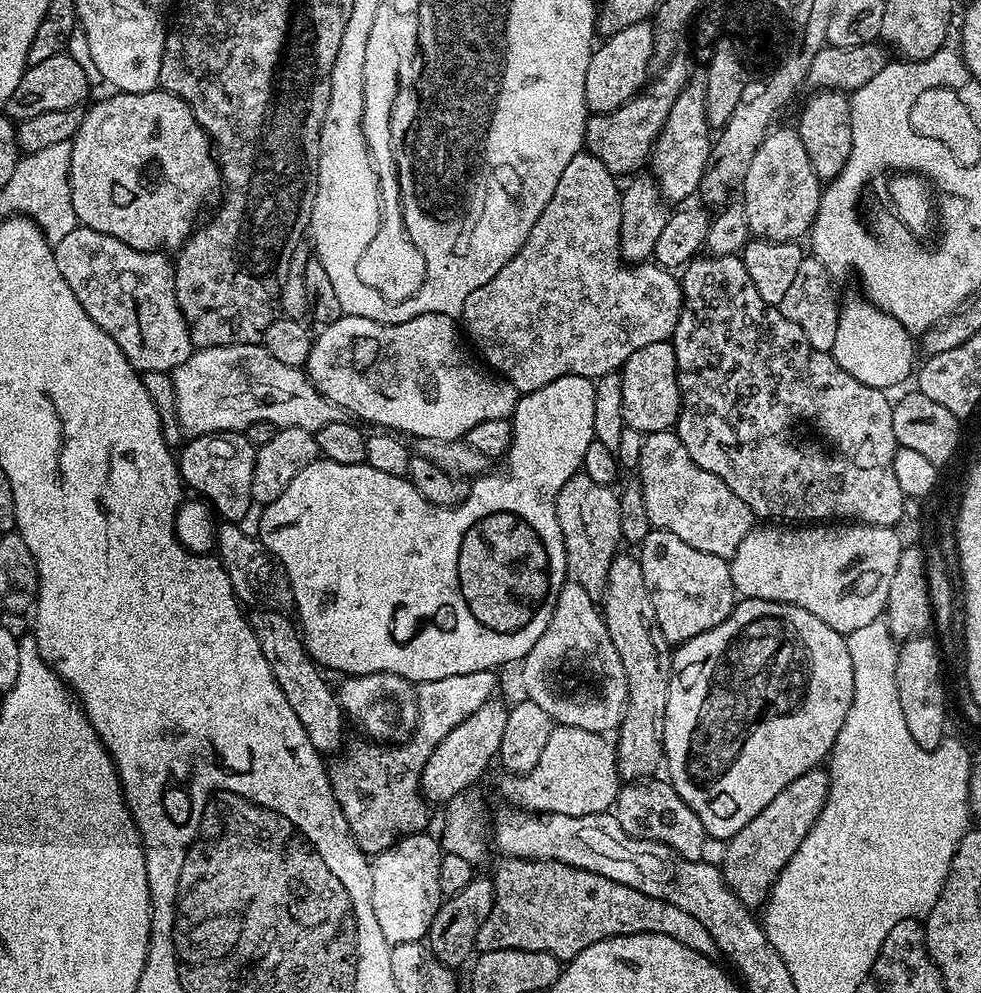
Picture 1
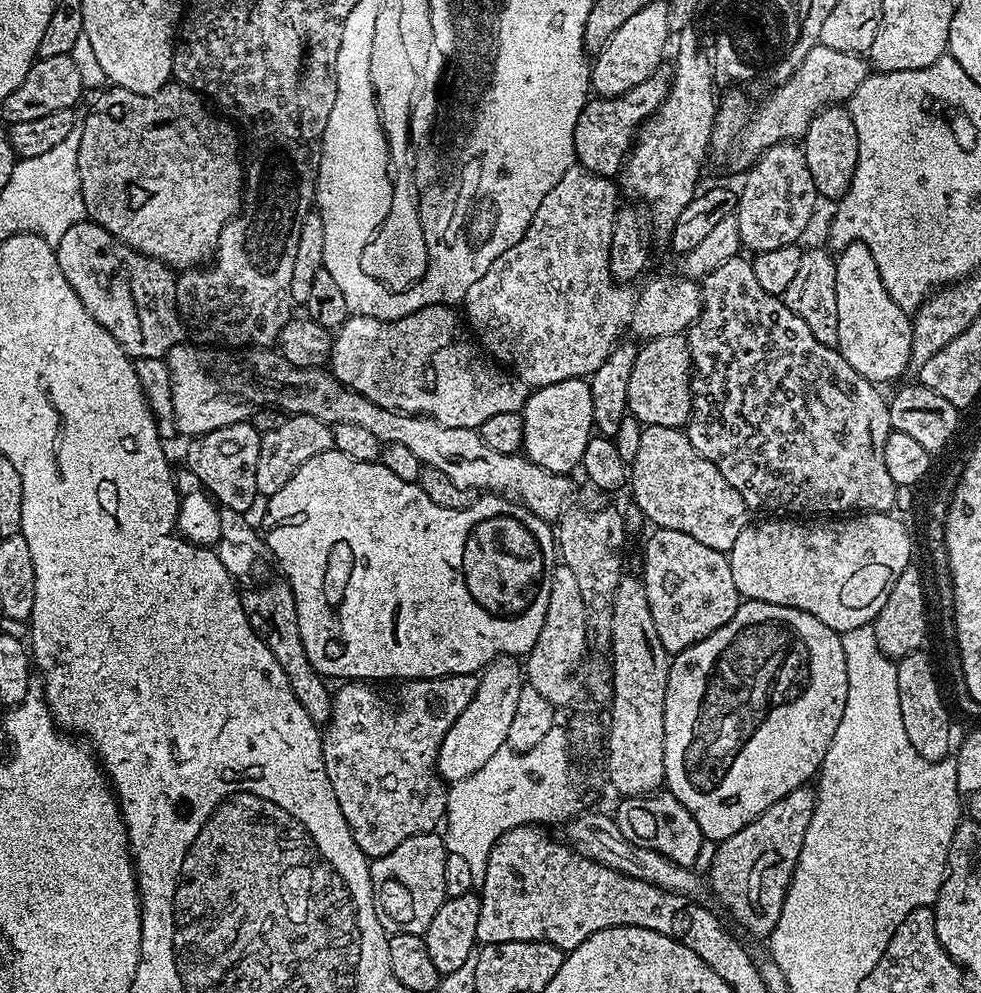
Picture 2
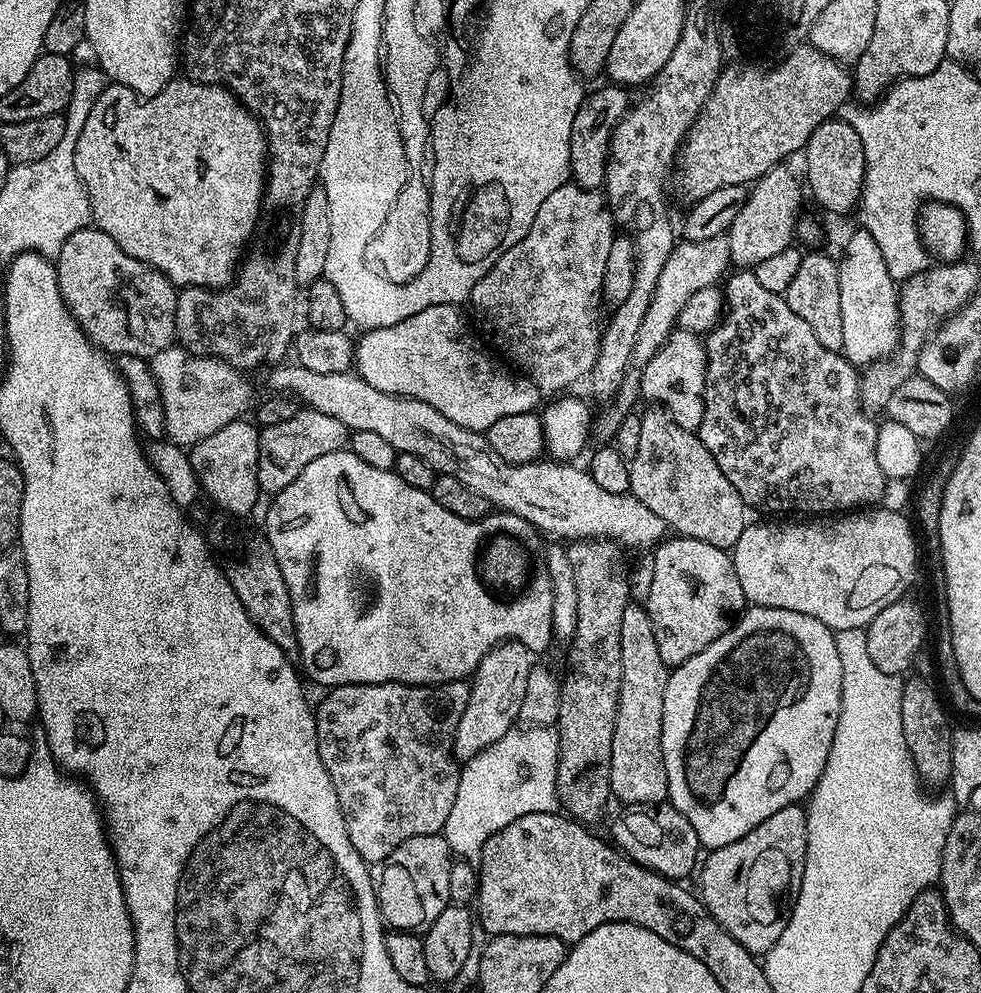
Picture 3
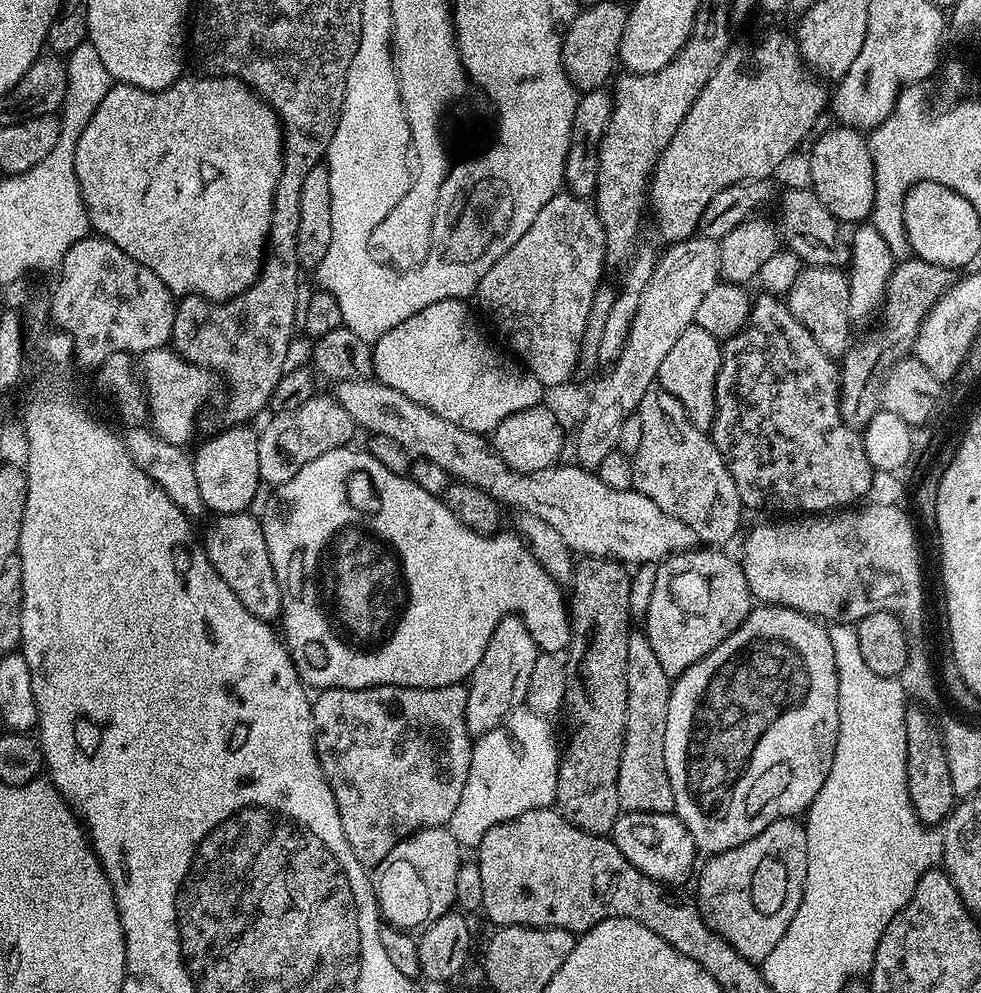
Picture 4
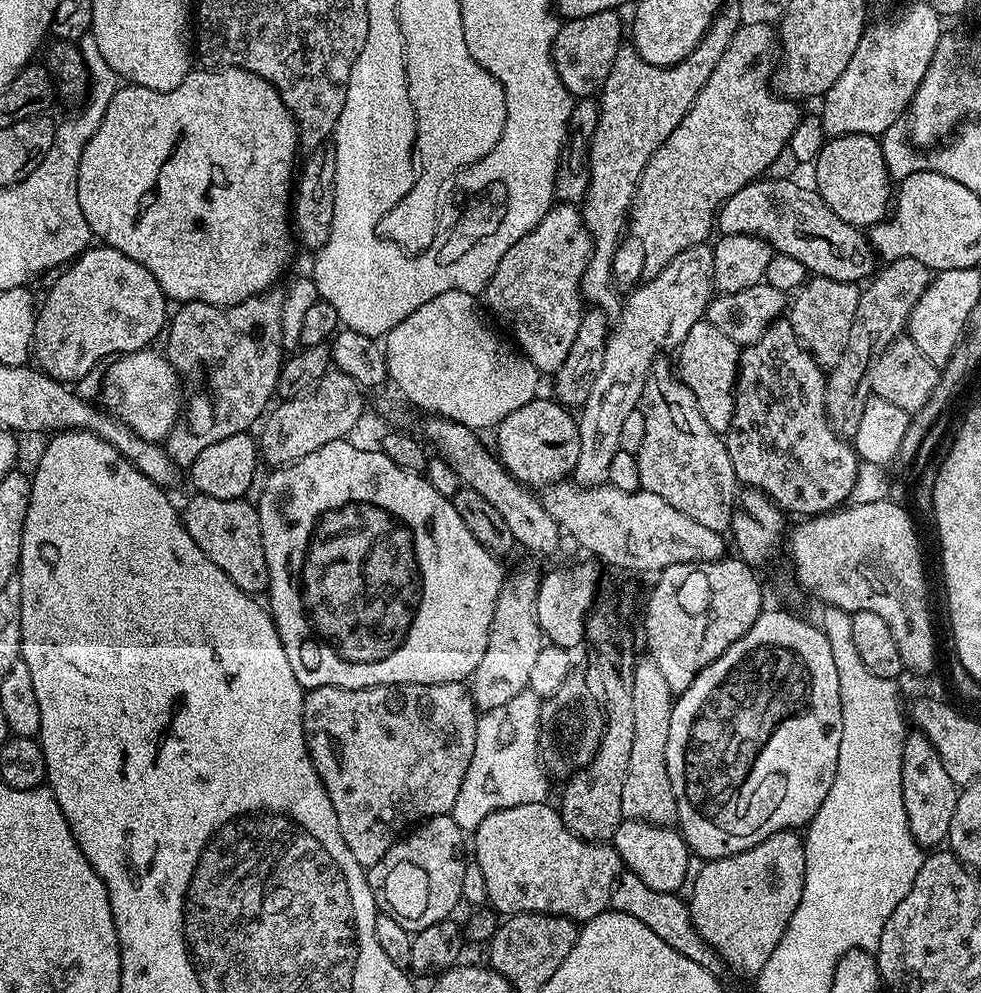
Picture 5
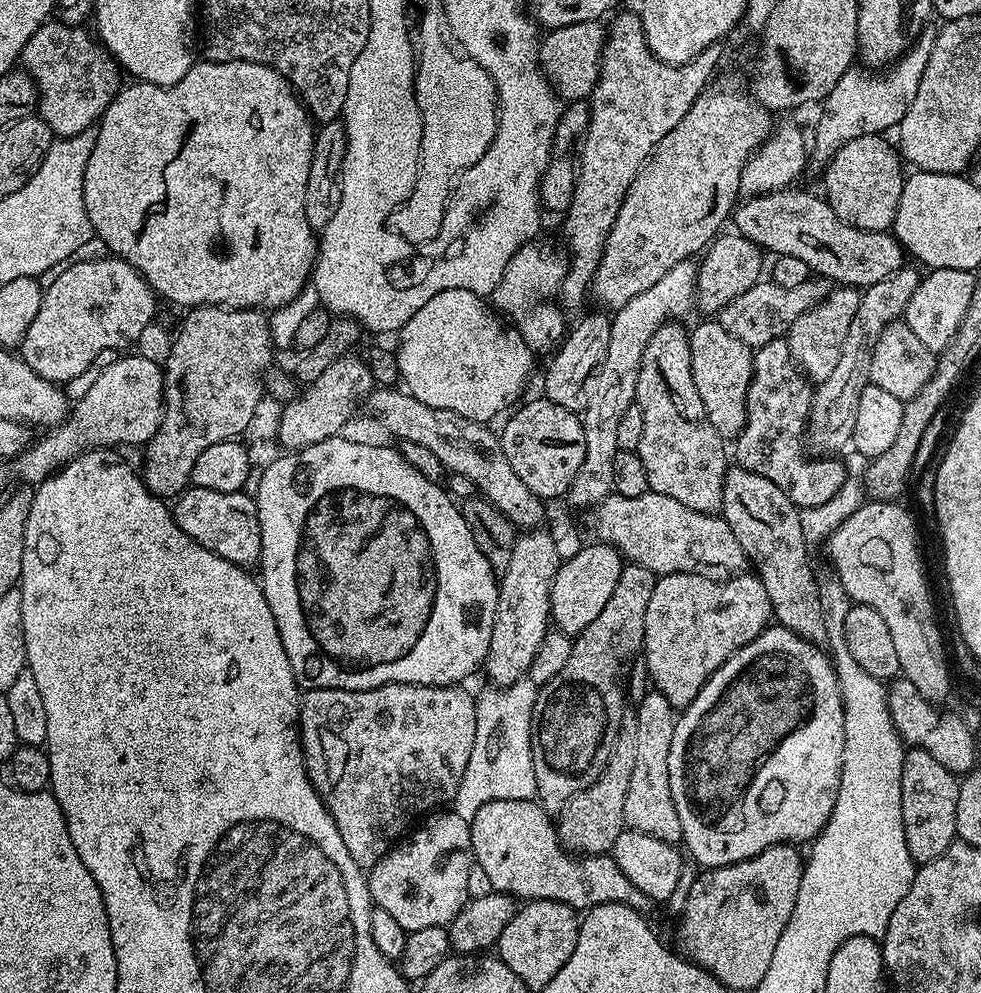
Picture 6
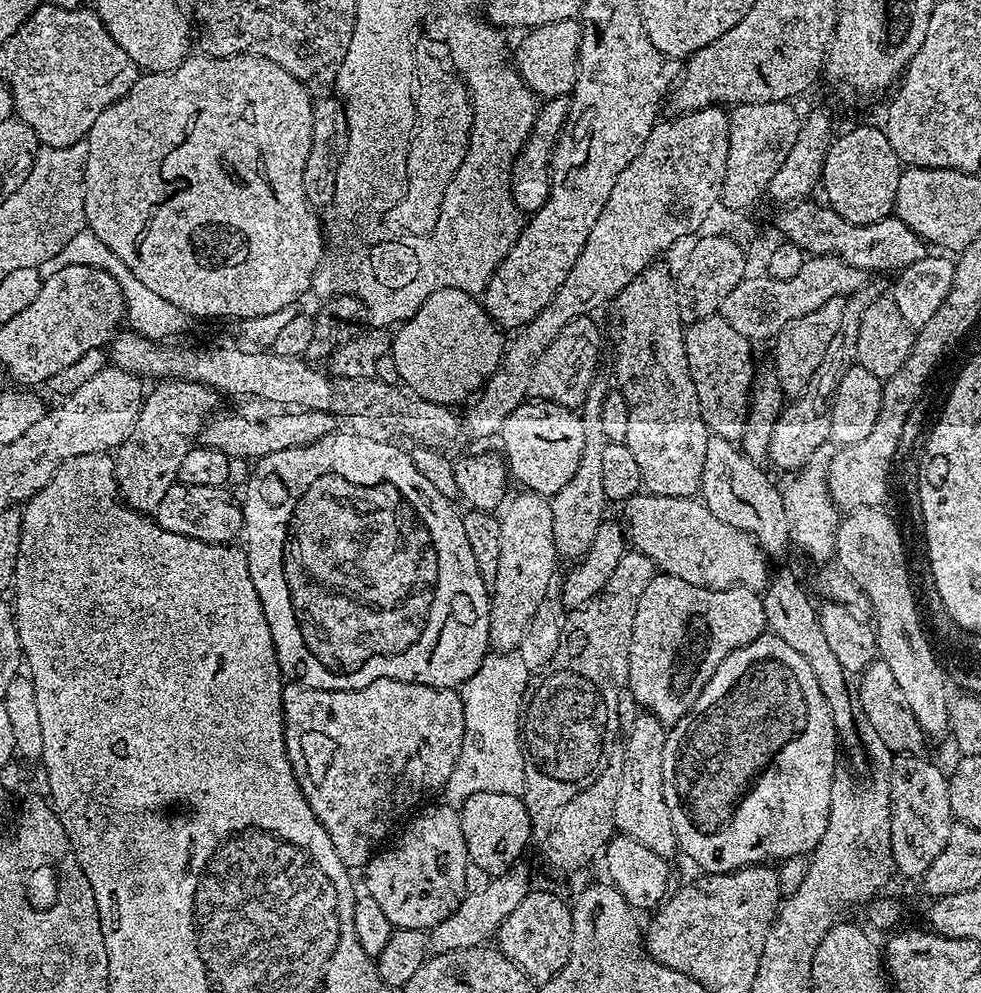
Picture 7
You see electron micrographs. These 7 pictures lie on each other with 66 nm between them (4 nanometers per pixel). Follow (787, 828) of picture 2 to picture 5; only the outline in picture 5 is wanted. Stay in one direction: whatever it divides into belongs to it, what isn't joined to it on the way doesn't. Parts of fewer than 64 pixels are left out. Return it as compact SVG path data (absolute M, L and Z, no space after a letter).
M792 830L776 832L750 850L726 858L709 860L699 866L700 873L697 876L695 873L690 880L692 897L689 895L686 900L688 913L698 934L720 955L731 971L733 968L744 976L759 977L766 962L770 962L770 954L774 954L774 946L782 942L782 934L786 934L786 926L794 910L798 910L798 902L802 898L806 874L803 839Z

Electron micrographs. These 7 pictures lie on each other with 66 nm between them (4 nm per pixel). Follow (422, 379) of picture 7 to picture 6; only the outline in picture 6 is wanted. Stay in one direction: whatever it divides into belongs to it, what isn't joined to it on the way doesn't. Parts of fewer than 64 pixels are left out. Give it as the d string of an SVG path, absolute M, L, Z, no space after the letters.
M455 288L434 294L434 298L414 313L410 322L406 322L398 333L400 345L395 346L394 353L403 387L411 396L418 398L418 402L426 402L426 406L454 410L454 414L462 414L462 418L471 420L492 422L488 420L494 419L503 408L511 409L521 399L520 391L532 372L534 353L511 327L503 328L498 319L497 313L470 290Z

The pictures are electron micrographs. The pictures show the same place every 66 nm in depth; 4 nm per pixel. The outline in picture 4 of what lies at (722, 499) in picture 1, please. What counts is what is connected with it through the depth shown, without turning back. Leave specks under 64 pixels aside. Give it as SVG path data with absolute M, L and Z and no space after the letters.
M659 386L648 388L646 394L642 394L638 415L642 424L642 440L638 452L631 457L632 488L650 498L650 502L657 504L660 509L666 510L666 514L678 518L678 522L686 522L686 526L694 530L697 541L708 546L724 546L727 540L734 539L740 528L740 495L711 435L705 429L694 426L694 422L688 420L682 402Z

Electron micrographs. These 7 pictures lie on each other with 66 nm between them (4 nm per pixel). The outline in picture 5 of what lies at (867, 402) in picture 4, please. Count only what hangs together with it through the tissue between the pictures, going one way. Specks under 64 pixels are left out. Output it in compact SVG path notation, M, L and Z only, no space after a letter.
M900 257L885 263L863 285L858 310L854 310L852 315L850 342L846 342L846 350L840 355L839 361L831 365L826 376L828 421L841 436L855 437L862 410L866 410L866 402L870 395L868 366L907 329L910 314L914 306L918 306L922 294L926 294L926 288L930 286L933 275L934 272L927 268L925 263L918 262L917 258Z

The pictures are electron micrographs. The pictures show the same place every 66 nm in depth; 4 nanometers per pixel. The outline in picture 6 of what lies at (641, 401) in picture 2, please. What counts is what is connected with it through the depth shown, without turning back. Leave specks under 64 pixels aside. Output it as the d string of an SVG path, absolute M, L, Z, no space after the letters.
M708 318L705 324L691 329L690 366L694 386L698 386L698 398L706 410L706 418L721 438L735 438L744 427L744 414L748 398L748 383L752 380L753 349L738 342L734 334L726 334L724 327L715 319Z

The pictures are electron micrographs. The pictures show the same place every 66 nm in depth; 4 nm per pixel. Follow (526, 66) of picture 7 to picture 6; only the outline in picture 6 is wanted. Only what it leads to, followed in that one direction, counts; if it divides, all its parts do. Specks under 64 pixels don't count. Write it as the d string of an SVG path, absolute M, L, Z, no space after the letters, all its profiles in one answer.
M600 20L574 22L574 26L553 28L540 42L540 71L561 101L584 102L600 81L600 56L604 52L606 28Z

